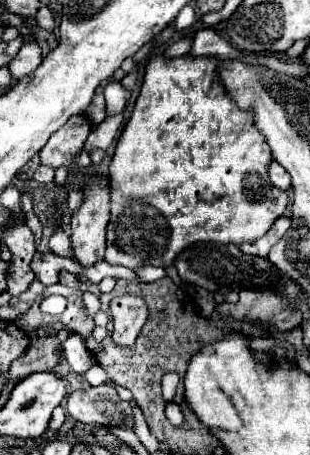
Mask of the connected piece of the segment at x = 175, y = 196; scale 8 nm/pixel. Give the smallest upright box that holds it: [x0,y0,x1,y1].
[105,56,287,270]

